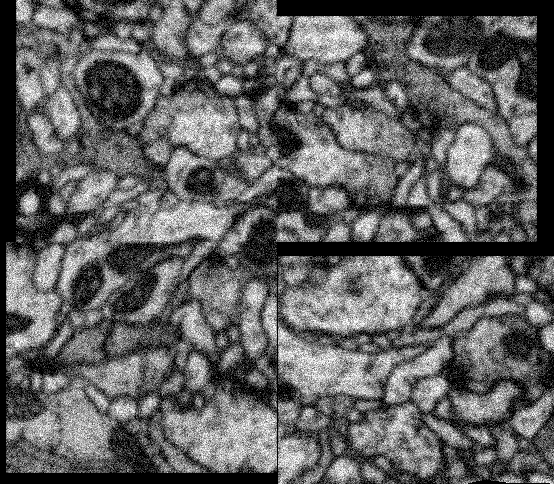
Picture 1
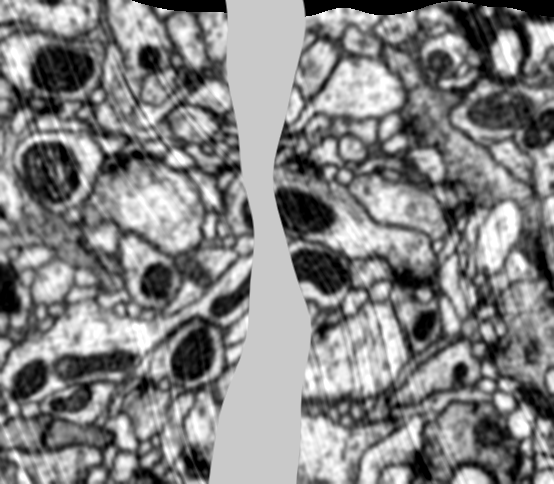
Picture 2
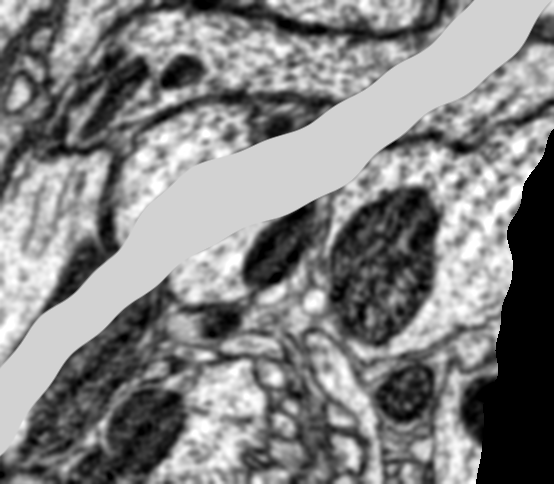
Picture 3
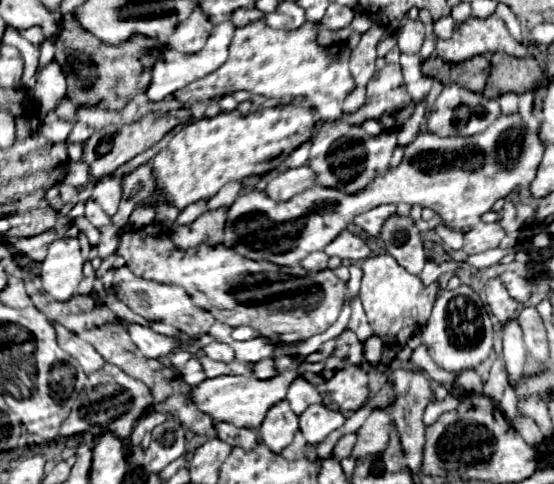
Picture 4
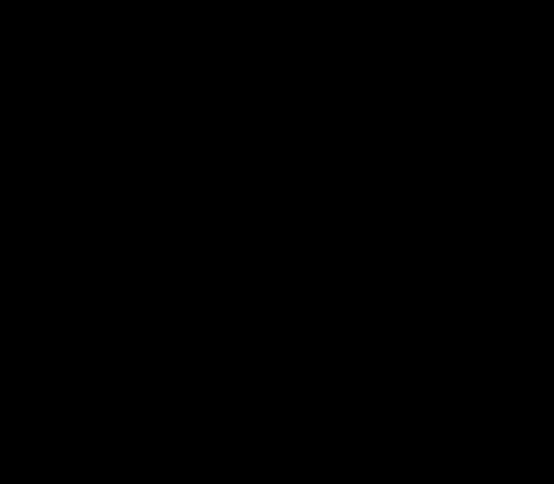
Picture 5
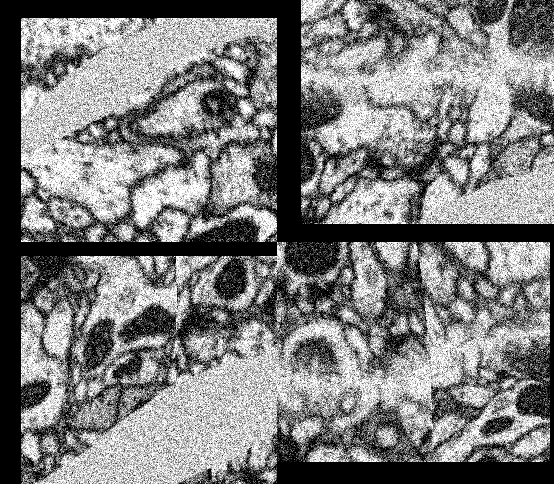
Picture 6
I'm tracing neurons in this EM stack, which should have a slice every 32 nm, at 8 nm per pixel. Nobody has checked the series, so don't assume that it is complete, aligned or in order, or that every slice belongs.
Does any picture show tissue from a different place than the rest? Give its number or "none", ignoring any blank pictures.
3

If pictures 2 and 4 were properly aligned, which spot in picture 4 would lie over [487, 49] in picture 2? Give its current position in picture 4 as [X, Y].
[126, 465]

